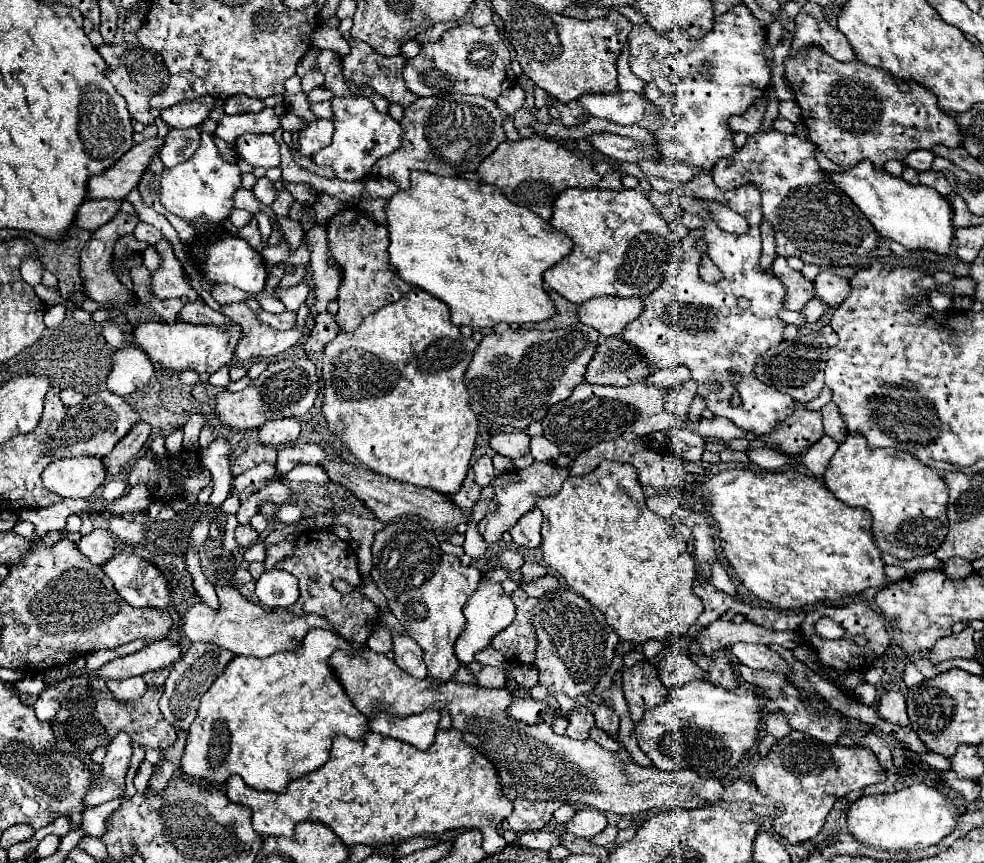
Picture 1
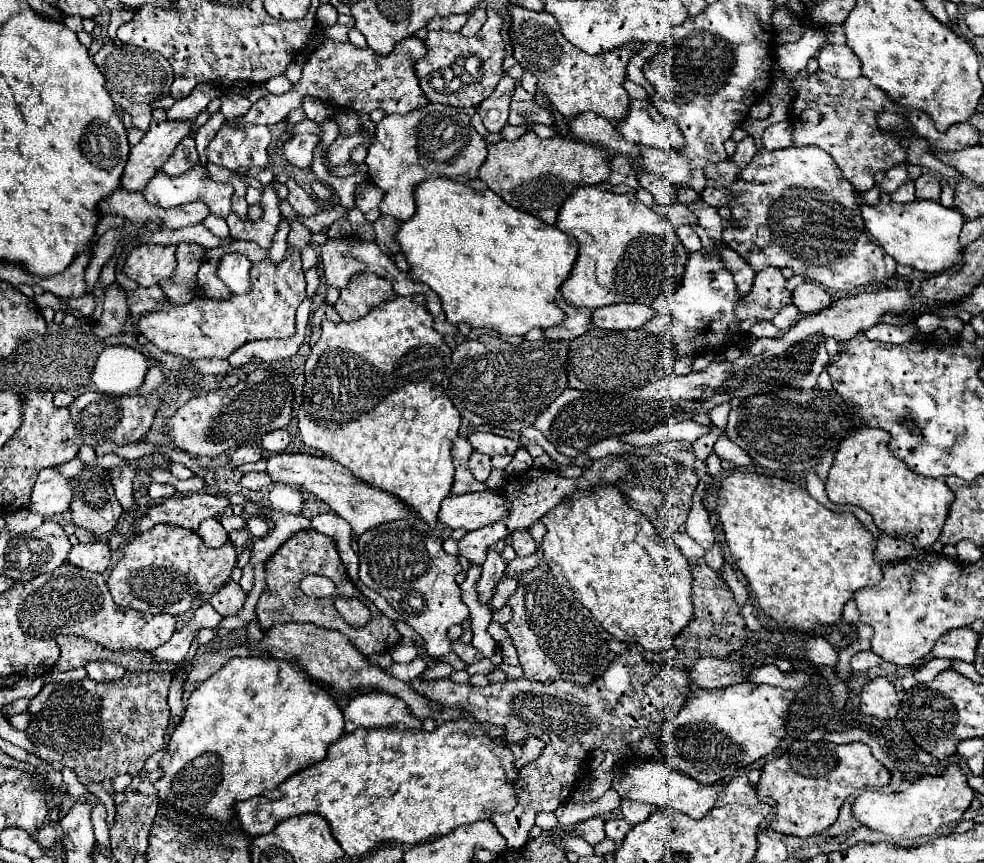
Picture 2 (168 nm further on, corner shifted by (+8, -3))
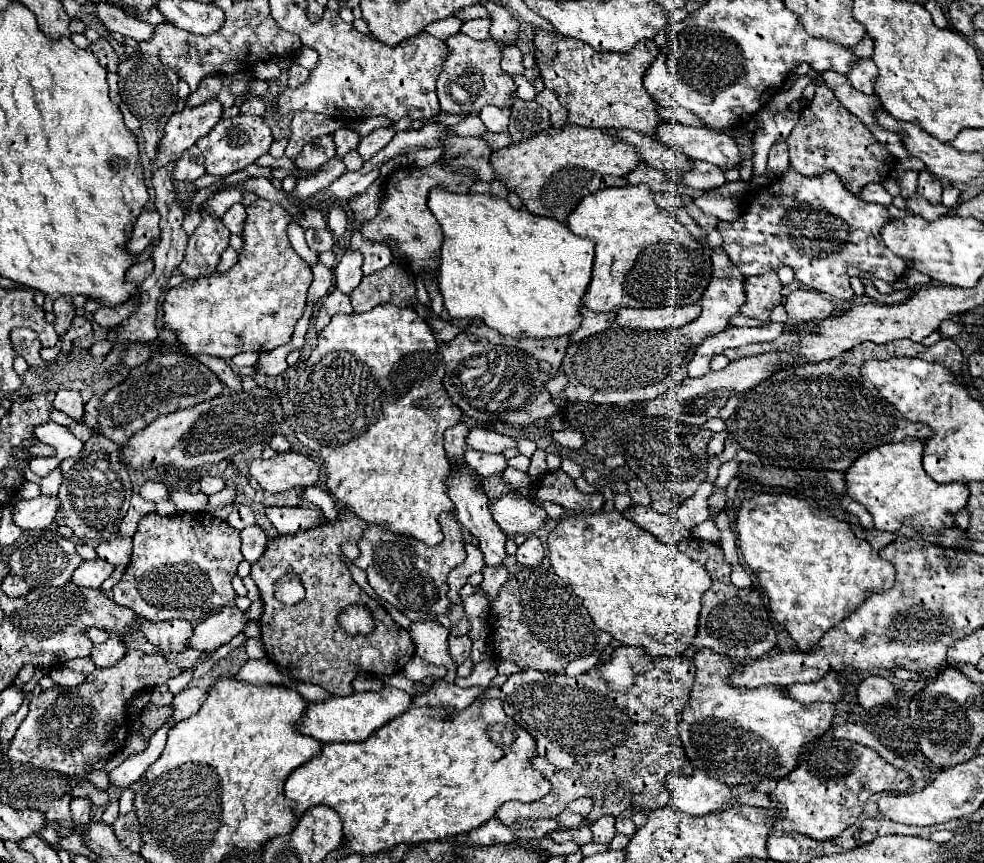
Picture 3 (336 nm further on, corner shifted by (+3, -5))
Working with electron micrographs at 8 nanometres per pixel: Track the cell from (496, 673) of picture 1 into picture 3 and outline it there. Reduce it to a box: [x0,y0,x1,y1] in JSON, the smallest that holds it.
[409,621,457,683]

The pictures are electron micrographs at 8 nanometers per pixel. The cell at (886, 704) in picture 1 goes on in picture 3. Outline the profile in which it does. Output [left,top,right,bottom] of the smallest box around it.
[857,675,895,711]

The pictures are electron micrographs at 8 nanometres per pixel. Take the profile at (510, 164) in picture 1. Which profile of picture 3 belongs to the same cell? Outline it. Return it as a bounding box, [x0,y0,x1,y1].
[491,123,641,223]

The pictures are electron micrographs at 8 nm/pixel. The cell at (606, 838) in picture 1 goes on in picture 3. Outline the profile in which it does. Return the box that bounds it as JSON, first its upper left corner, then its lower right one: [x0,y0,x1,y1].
[615,817,637,837]

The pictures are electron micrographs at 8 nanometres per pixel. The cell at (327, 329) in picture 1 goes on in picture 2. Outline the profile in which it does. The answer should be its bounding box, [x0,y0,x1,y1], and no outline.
[312,303,342,343]

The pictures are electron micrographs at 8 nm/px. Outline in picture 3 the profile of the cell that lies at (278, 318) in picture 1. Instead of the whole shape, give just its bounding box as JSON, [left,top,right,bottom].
[163,199,313,359]

